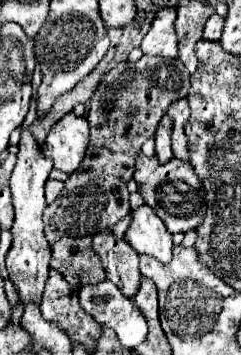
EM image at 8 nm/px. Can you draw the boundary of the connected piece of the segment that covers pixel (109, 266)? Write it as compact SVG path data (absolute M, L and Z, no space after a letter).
M107 232L93 236L93 250L103 262L107 280L111 280L127 298L133 298L139 290L141 272L139 272L139 254L127 244L127 240L115 240Z

